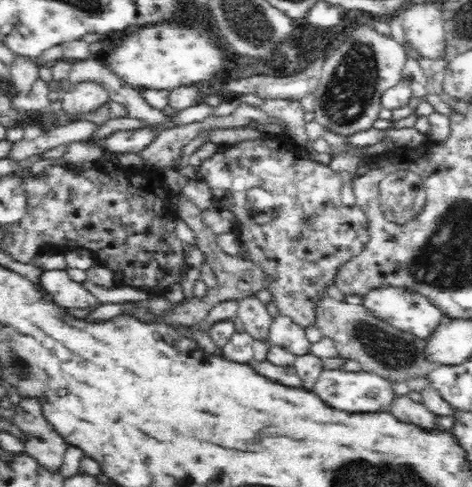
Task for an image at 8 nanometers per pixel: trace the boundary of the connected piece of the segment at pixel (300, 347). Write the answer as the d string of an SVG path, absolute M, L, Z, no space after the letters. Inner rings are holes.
M276 314L270 320L268 340L271 344L283 347L292 354L306 354L311 344L305 336L305 328L296 324L289 316Z

